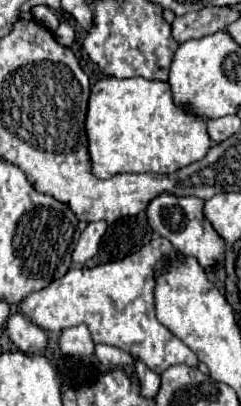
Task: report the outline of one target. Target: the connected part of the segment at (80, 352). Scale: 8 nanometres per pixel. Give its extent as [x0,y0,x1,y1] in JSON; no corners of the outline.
[59,324,93,358]

